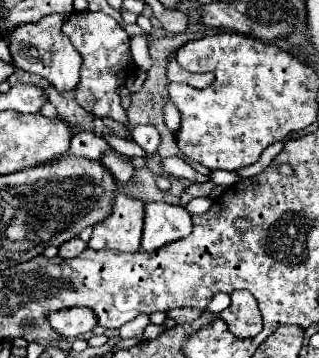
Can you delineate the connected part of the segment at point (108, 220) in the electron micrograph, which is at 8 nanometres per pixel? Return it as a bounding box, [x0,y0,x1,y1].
[89,193,143,253]

